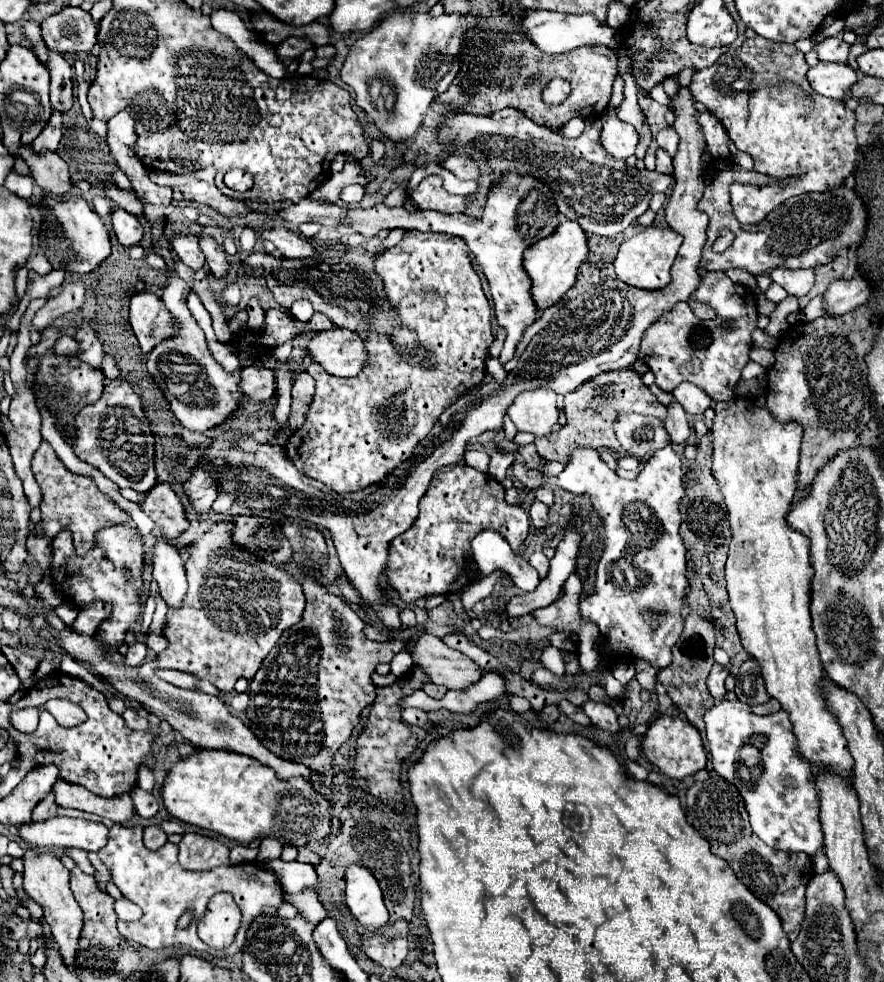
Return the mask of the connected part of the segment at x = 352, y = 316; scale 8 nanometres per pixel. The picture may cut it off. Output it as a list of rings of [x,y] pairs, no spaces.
[[[392,230],[388,238],[382,240],[376,254],[360,254],[360,252],[342,252],[336,248],[316,252],[308,258],[284,258],[284,256],[272,256],[266,252],[252,252],[246,258],[246,266],[250,268],[264,268],[264,278],[268,282],[270,292],[274,294],[274,300],[282,308],[290,308],[290,300],[308,298],[314,306],[314,312],[324,314],[334,326],[362,332],[362,330],[376,330],[378,334],[388,334],[390,342],[396,346],[396,352],[402,354],[402,358],[422,358],[426,352],[418,344],[418,338],[414,330],[404,326],[394,314],[390,300],[384,296],[384,282],[380,274],[374,270],[374,260],[388,248],[396,246],[396,242],[404,236],[406,230]]]

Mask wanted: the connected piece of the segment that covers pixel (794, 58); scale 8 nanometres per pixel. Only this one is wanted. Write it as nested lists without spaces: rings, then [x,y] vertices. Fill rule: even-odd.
[[[756,36],[754,40],[746,40],[742,48],[734,52],[734,58],[726,58],[726,54],[722,54],[714,66],[694,72],[690,80],[688,88],[692,96],[698,102],[702,102],[706,110],[724,126],[726,134],[736,144],[736,148],[752,156],[754,170],[770,176],[772,180],[766,186],[739,182],[734,182],[730,186],[732,210],[742,224],[762,222],[786,198],[804,192],[830,192],[842,186],[844,180],[854,172],[856,148],[858,148],[854,136],[854,124],[856,124],[854,110],[846,108],[846,104],[840,100],[818,96],[806,84],[806,72],[808,64],[804,60],[804,54],[794,44],[774,44],[762,36]],[[786,178],[794,178],[794,184],[784,182]]]

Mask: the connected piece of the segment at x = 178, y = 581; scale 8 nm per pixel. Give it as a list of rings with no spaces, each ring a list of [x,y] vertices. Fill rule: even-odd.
[[[156,536],[154,560],[152,560],[152,578],[160,588],[160,596],[168,606],[178,608],[186,596],[186,572],[180,552],[170,546],[162,536]]]

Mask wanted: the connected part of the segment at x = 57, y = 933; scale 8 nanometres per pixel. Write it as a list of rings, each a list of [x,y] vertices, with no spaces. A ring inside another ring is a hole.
[[[28,850],[24,856],[24,892],[42,906],[44,920],[50,924],[52,938],[58,944],[64,964],[76,966],[78,940],[82,932],[82,910],[74,900],[74,894],[70,892],[68,874],[70,872],[64,868],[64,864],[52,854],[36,854],[34,850]]]

